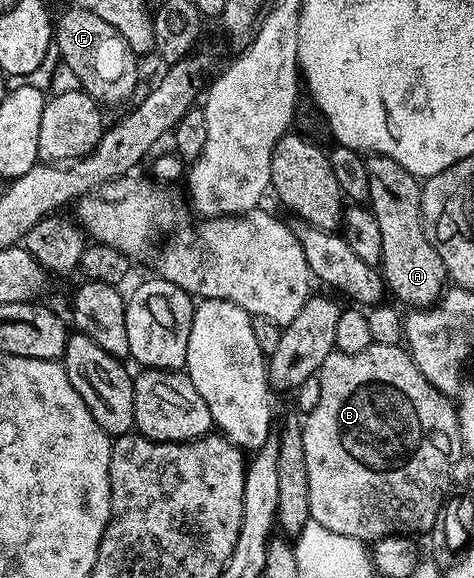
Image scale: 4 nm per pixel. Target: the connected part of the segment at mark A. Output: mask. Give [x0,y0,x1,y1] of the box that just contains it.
[364,154,450,308]

